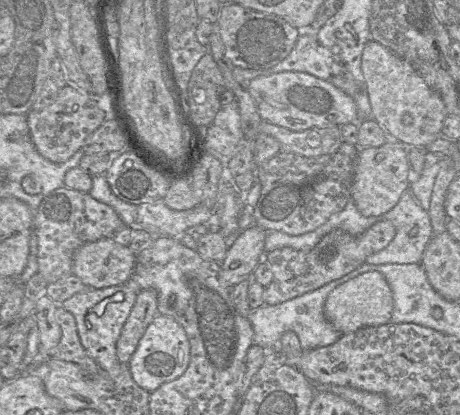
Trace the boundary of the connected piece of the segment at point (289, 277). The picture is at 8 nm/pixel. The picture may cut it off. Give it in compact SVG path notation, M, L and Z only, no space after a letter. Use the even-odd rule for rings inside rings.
M380 221L360 235L351 235L342 229L335 229L308 250L281 247L265 254L269 263L272 282L263 292L264 305L276 305L314 291L325 284L339 279L366 262L366 259L386 248L396 235L390 221Z

